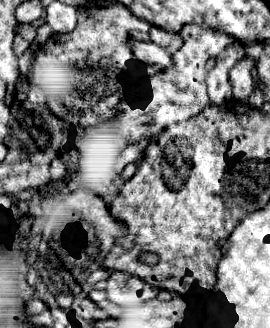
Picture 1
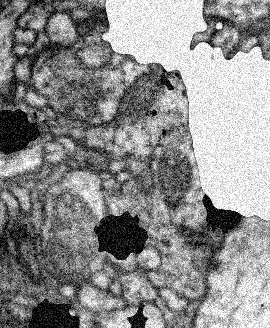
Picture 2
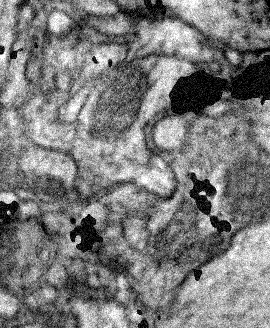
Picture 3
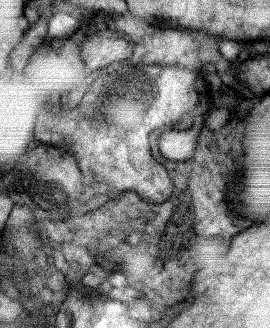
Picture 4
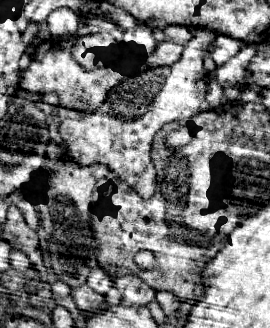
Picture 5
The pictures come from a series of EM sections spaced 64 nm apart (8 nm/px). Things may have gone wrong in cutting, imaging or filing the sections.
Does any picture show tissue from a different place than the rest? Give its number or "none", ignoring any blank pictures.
none

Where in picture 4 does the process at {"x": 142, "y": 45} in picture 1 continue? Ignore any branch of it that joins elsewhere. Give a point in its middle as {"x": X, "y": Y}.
{"x": 132, "y": 26}

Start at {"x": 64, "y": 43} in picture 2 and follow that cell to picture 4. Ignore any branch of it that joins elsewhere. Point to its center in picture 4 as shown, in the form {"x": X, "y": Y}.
{"x": 62, "y": 26}

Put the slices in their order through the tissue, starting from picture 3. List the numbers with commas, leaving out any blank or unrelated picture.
3, 4, 5, 2, 1

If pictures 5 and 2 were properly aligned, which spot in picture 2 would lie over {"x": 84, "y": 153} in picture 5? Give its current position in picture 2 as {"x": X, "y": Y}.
{"x": 90, "y": 152}

